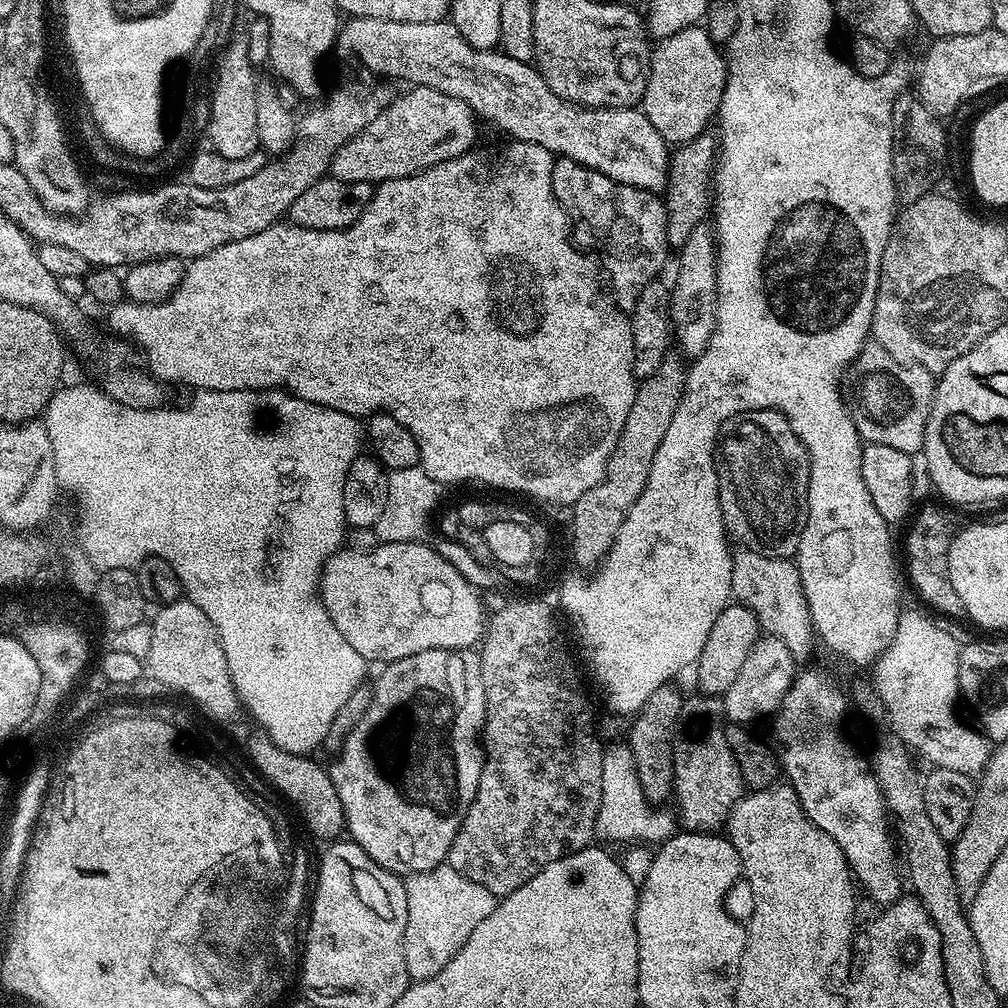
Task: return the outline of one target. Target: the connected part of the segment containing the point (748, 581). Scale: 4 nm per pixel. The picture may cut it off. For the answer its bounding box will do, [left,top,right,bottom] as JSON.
[732,551,814,658]

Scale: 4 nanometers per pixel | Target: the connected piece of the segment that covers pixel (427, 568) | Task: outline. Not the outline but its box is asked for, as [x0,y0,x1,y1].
[318,542,486,662]

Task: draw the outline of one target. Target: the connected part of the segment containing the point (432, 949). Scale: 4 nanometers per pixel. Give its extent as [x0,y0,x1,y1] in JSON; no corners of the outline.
[404,866,498,982]

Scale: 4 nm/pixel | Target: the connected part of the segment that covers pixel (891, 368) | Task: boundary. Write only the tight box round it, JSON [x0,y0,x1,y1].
[842,342,935,454]

